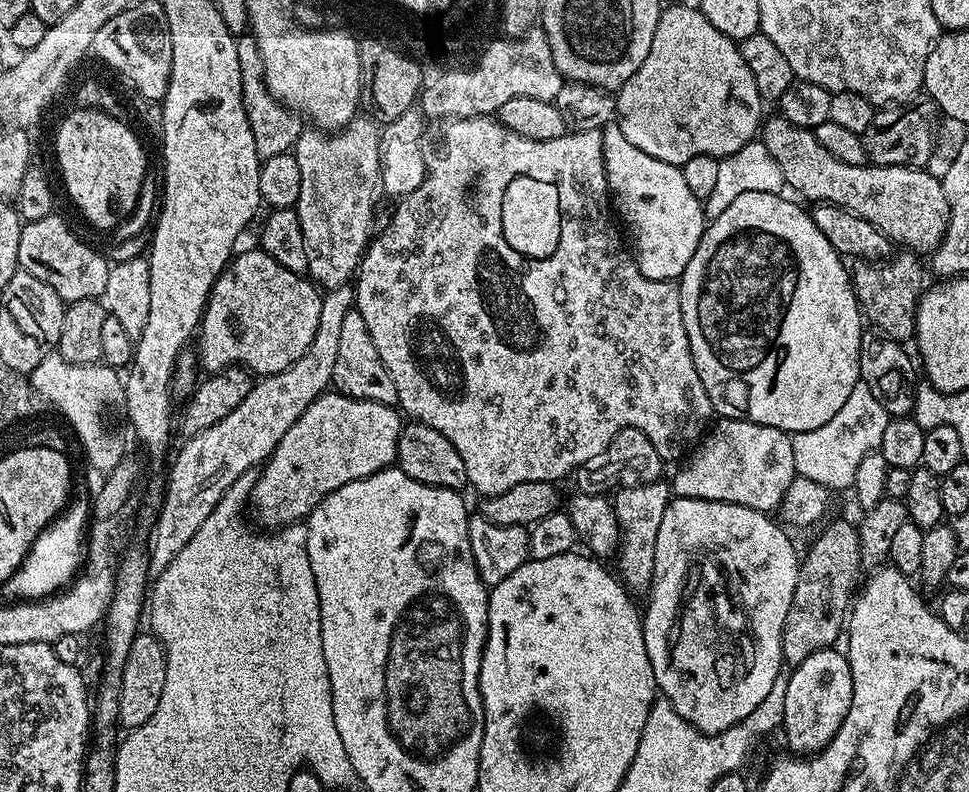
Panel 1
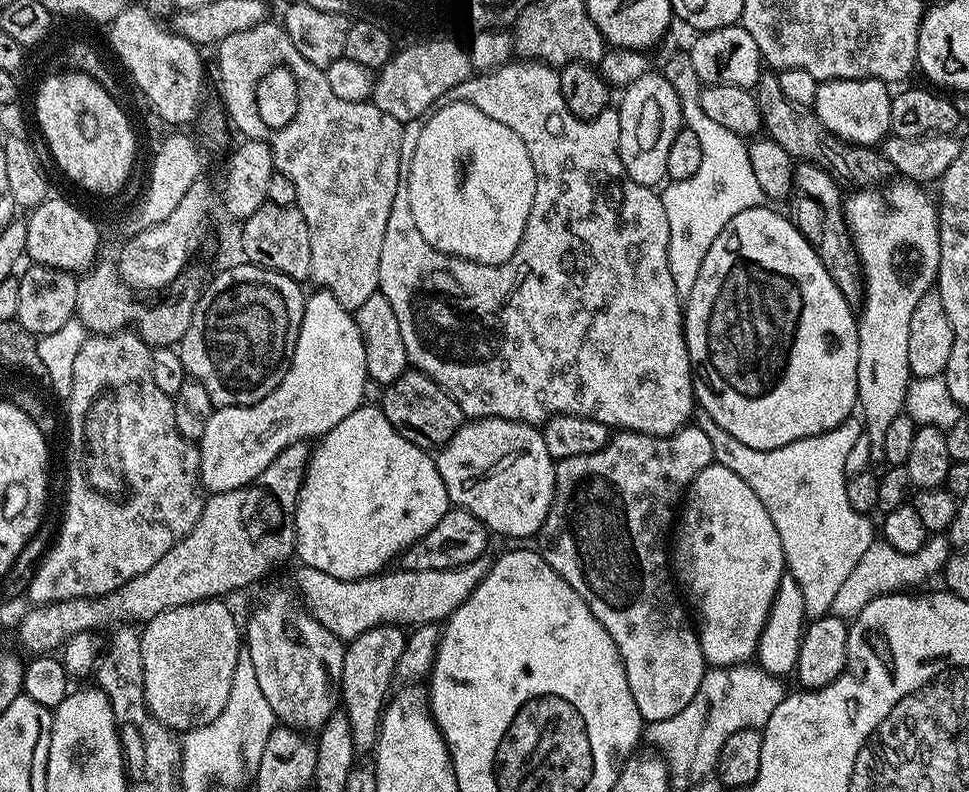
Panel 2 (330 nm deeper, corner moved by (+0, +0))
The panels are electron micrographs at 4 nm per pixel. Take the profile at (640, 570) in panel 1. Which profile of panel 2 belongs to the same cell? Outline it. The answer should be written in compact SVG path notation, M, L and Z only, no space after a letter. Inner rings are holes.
M685 426L669 436L617 431L602 450L588 456L568 456L556 464L556 493L538 533L541 558L578 590L582 602L590 606L590 614L614 638L626 670L626 682L630 682L630 694L634 694L634 706L638 706L644 722L669 720L686 710L694 694L698 694L706 671L697 629L690 616L688 621L672 589L668 543L682 497L702 470L702 462L712 461L714 446L710 446L710 438L701 428L695 426ZM580 560L588 584L580 581Z

